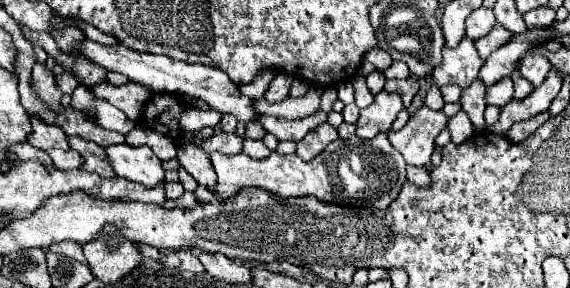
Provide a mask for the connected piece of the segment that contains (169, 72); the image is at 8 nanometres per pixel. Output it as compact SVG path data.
M84 39L78 45L78 53L84 55L88 61L108 69L108 71L118 71L122 75L126 75L130 81L136 81L140 85L150 87L154 93L182 93L188 97L196 97L206 101L212 109L216 109L218 113L230 113L234 115L238 121L242 123L252 123L258 119L260 113L254 111L254 99L246 99L238 87L234 83L230 83L230 79L214 69L214 67L206 67L206 65L190 65L184 61L174 61L166 55L152 55L152 53L138 53L132 51L124 45L116 45L116 47L102 47L100 43L94 43L90 39Z

